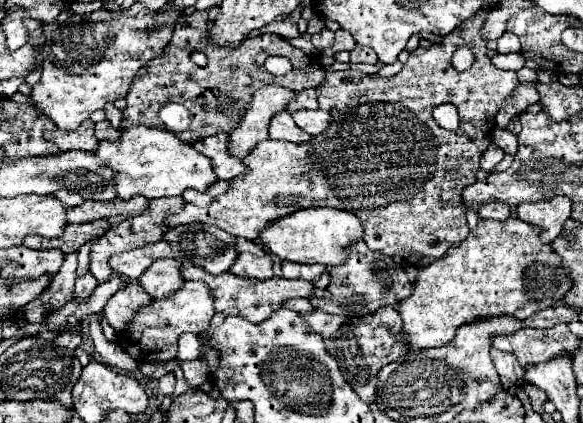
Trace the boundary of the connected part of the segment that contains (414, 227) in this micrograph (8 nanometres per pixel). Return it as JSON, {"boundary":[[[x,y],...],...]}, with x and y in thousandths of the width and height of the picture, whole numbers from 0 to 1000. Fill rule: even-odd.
{"boundary":[[[722,90],[719,113],[702,128],[688,170],[671,184],[630,180],[612,165],[575,165],[561,170],[557,189],[544,203],[547,255],[568,265],[568,293],[547,322],[537,322],[523,340],[451,331],[427,359],[417,378],[420,411],[407,426],[393,426],[393,449],[352,492],[317,482],[304,511],[290,511],[286,539],[307,530],[358,530],[372,534],[400,558],[437,567],[455,530],[492,511],[496,501],[537,487],[564,487],[605,501],[623,539],[626,572],[636,591],[664,605],[688,605],[698,624],[729,634],[732,624],[756,610],[767,586],[787,577],[804,553],[798,520],[798,482],[791,482],[791,454],[798,440],[818,426],[822,374],[842,336],[842,307],[849,303],[852,255],[877,236],[883,208],[890,203],[887,170],[852,165],[835,137],[835,99],[828,90],[811,90],[815,104],[815,151],[808,165],[787,175],[774,165],[777,123],[798,104],[798,90],[760,90],[756,99],[736,99]],[[774,241],[784,251],[791,274],[791,298],[784,312],[760,307],[746,293],[739,265],[746,251]]]}

